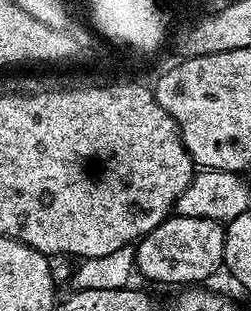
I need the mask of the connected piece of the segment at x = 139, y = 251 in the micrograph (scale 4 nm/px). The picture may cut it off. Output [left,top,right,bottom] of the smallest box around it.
[135,215,225,286]

